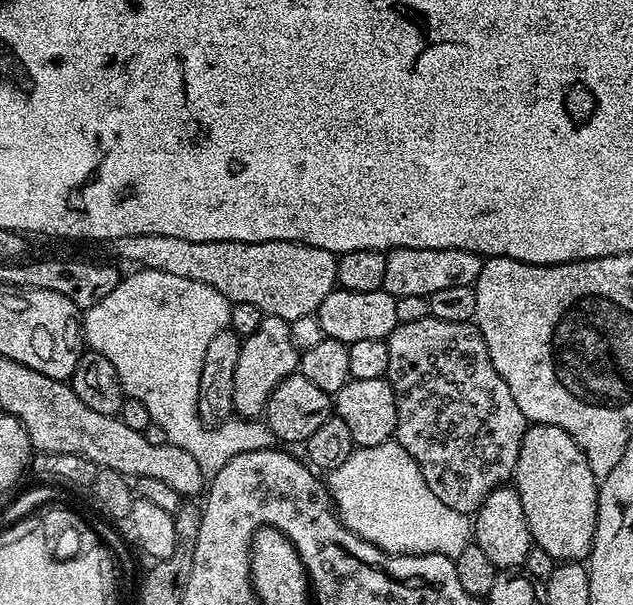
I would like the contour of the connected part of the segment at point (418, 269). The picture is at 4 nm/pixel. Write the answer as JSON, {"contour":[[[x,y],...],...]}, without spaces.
{"contour":[[[395,247],[386,255],[383,291],[400,297],[429,297],[453,286],[470,286],[480,277],[483,256],[464,249],[404,249]]]}

